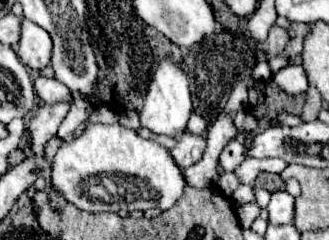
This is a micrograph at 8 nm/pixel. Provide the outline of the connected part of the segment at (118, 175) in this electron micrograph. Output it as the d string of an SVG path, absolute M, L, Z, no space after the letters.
M89 124L79 138L67 140L55 154L51 182L69 202L87 212L133 212L149 208L165 212L183 198L187 186L183 168L171 158L165 146L145 140L121 124Z

